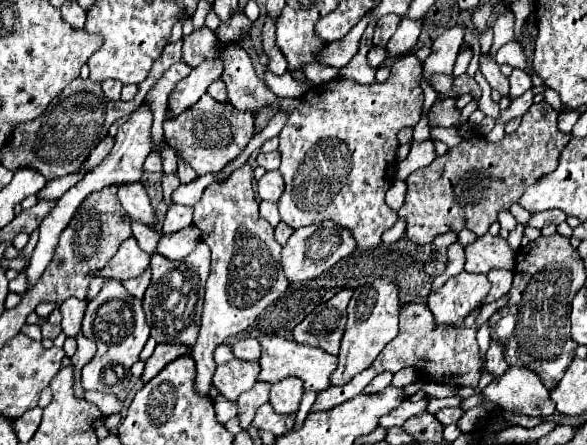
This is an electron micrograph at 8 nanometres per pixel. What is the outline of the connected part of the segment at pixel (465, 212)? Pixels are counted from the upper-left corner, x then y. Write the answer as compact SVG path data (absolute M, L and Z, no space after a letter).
M545 101L531 105L519 129L497 143L463 139L459 147L449 149L443 157L405 179L407 197L405 205L397 211L399 217L407 219L405 235L421 245L431 243L435 235L461 231L463 227L475 235L485 235L501 211L509 211L513 203L519 203L529 185L557 169L561 147L569 139L571 135L557 129L557 111Z

